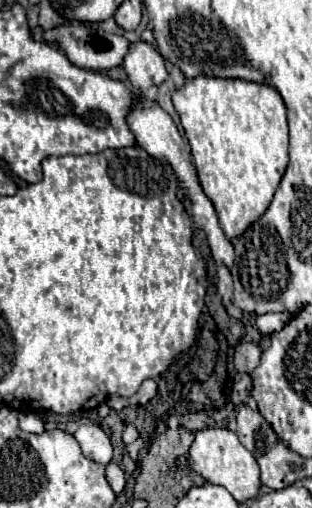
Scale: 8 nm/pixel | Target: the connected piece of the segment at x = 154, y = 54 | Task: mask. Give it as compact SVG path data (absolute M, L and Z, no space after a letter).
M143 40L131 42L131 50L125 56L123 68L133 88L143 92L151 86L159 86L167 78L163 56Z

